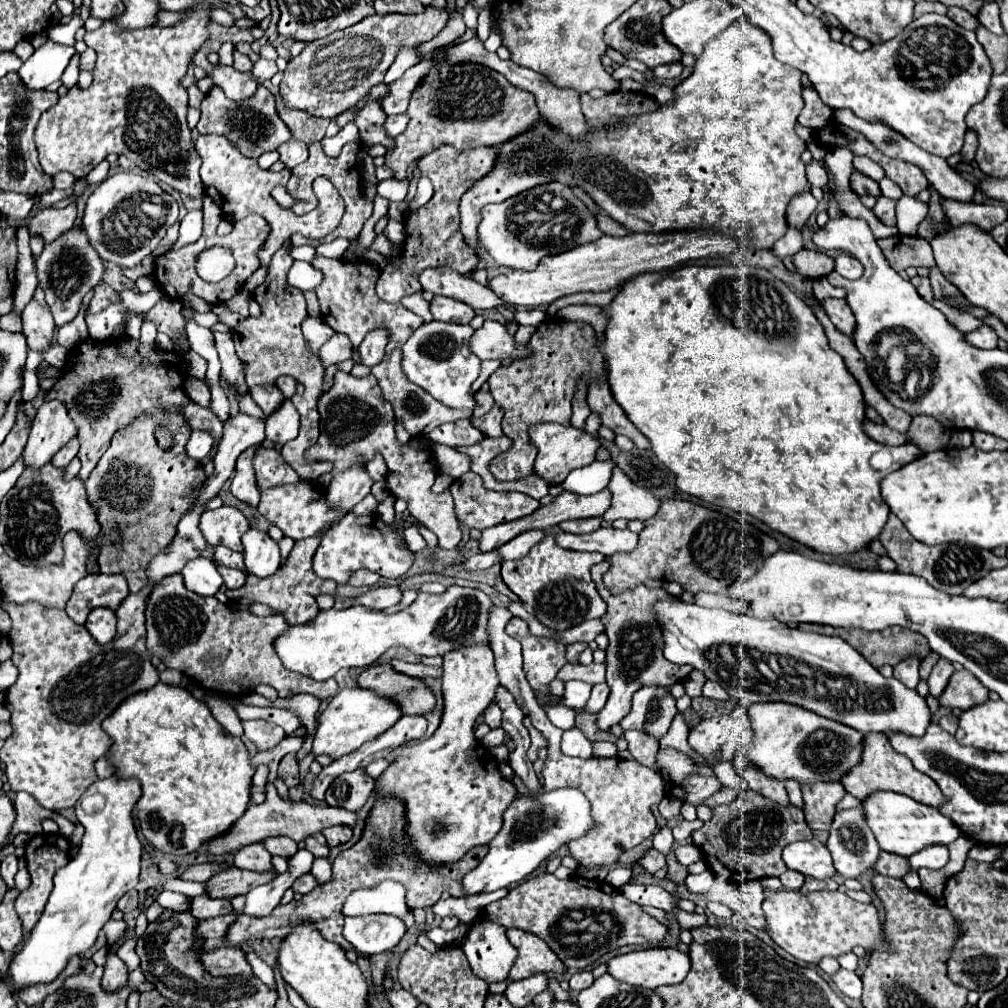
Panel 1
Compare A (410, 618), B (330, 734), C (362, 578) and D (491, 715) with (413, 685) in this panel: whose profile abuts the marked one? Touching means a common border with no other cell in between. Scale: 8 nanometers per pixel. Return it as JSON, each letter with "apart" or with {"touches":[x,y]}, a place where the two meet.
{"A":{"touches":[369,666]},"B":{"touches":[382,696]},"C":"apart","D":"apart"}

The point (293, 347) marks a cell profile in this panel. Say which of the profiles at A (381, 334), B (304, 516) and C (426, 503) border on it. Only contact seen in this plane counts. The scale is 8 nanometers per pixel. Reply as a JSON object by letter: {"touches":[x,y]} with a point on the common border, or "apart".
{"A":"apart","B":{"touches":[307,481]},"C":{"touches":[315,443]}}

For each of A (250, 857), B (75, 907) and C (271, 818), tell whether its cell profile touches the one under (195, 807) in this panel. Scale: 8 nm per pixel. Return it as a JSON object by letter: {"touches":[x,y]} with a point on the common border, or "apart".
{"A":"apart","B":{"touches":[139,795]},"C":{"touches":[227,829]}}

